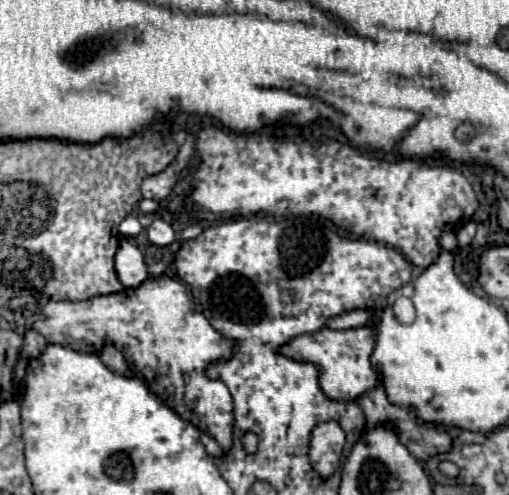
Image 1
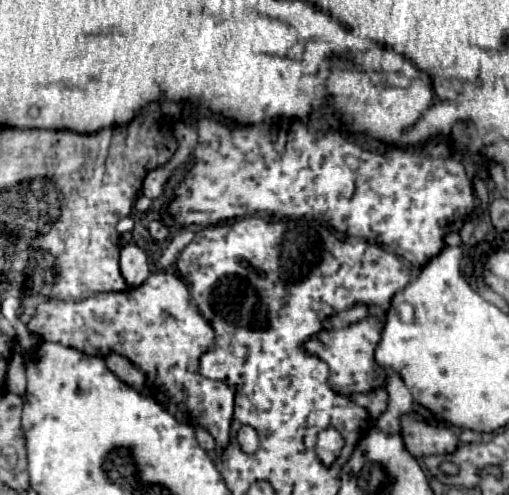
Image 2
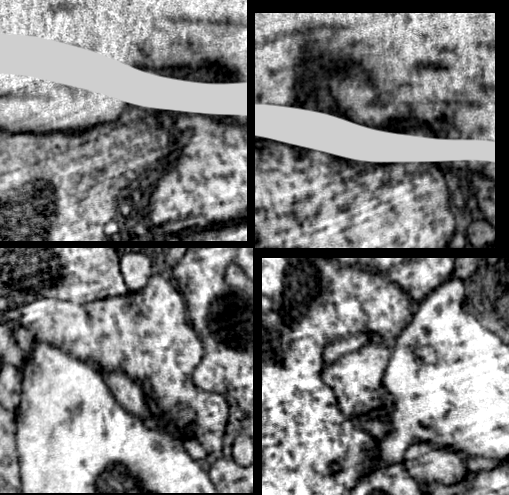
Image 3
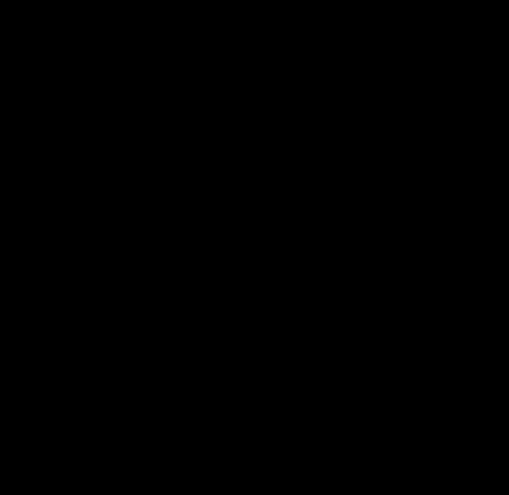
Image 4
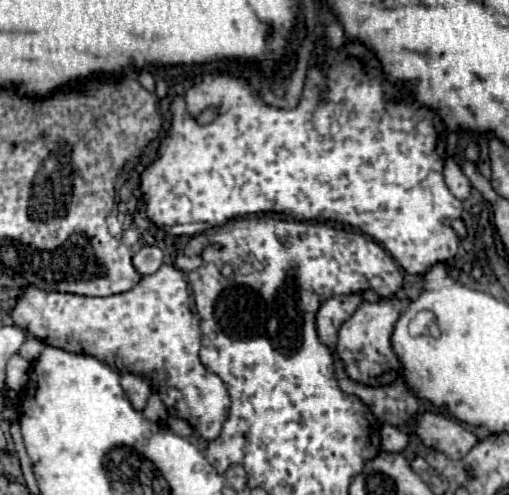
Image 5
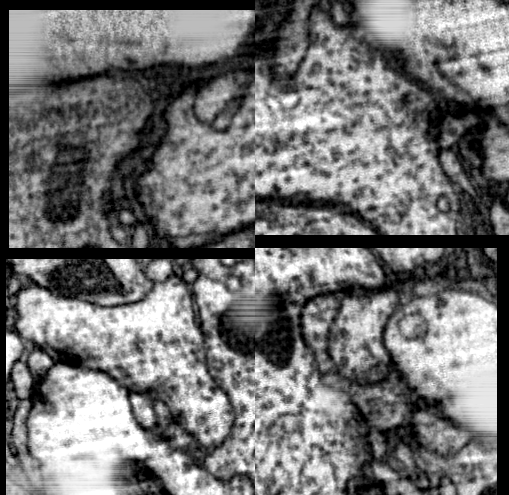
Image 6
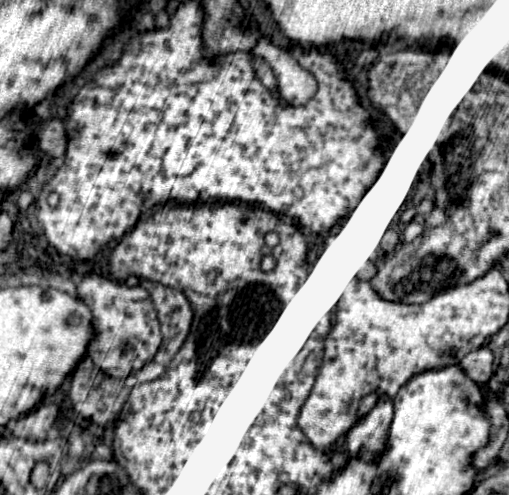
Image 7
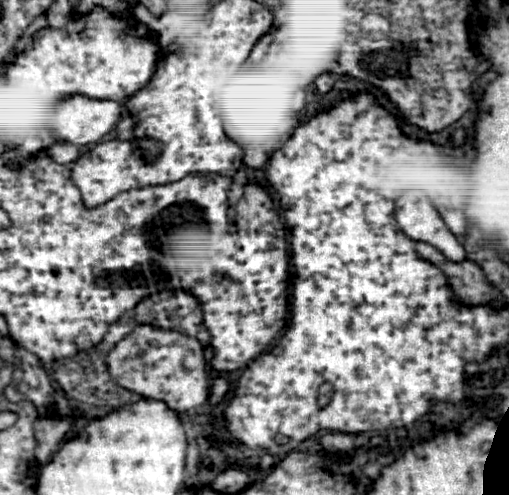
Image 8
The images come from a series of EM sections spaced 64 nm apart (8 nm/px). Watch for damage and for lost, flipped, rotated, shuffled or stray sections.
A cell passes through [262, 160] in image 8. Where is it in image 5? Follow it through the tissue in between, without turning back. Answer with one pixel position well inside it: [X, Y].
[149, 260]

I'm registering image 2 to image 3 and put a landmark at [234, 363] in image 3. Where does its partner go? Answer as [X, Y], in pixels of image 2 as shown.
[239, 346]

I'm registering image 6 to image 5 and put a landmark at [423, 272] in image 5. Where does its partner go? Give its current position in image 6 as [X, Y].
[410, 272]

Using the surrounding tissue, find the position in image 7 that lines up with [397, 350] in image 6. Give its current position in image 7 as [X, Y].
[89, 343]

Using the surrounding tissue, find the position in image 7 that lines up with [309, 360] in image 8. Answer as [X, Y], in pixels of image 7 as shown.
[137, 172]

